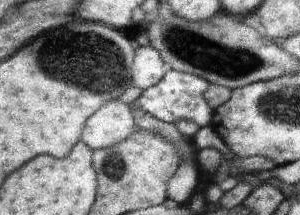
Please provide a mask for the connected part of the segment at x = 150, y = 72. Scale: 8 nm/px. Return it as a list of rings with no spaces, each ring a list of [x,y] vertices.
[[[151,45],[139,46],[135,52],[132,84],[141,90],[147,90],[163,79],[167,69],[155,48]]]

